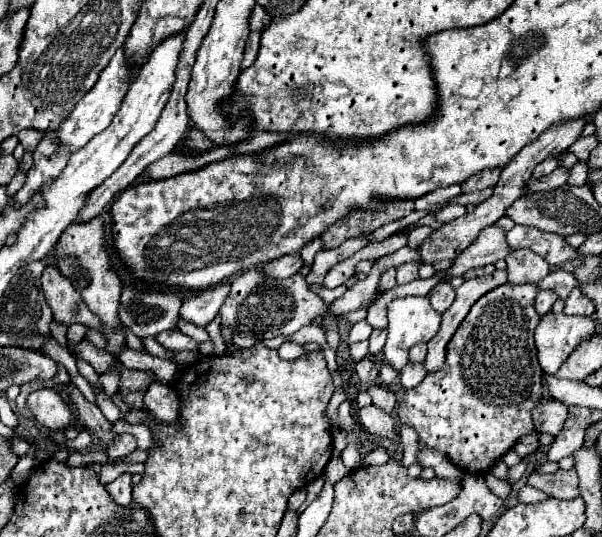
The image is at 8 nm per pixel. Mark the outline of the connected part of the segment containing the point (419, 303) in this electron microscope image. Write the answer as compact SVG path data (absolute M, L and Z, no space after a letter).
M405 296L405 298L397 298L389 304L387 316L389 316L389 334L387 334L387 342L383 348L383 356L385 356L387 364L401 370L407 364L409 350L415 344L429 342L437 334L439 324L441 324L441 314L431 308L427 296Z

